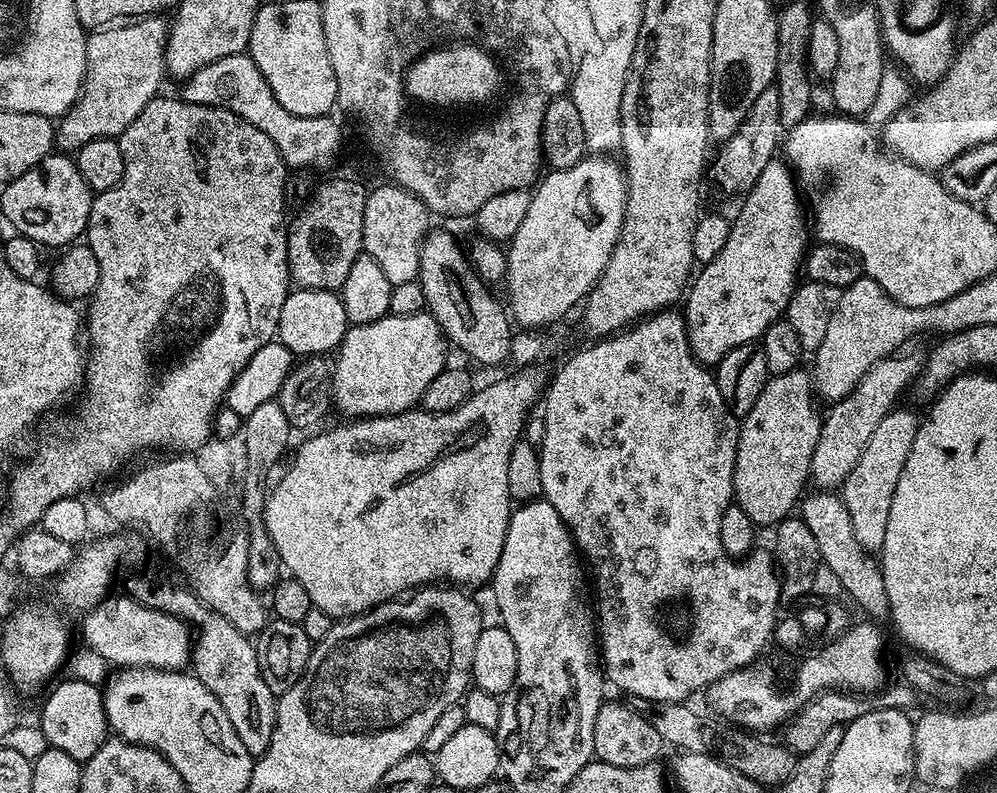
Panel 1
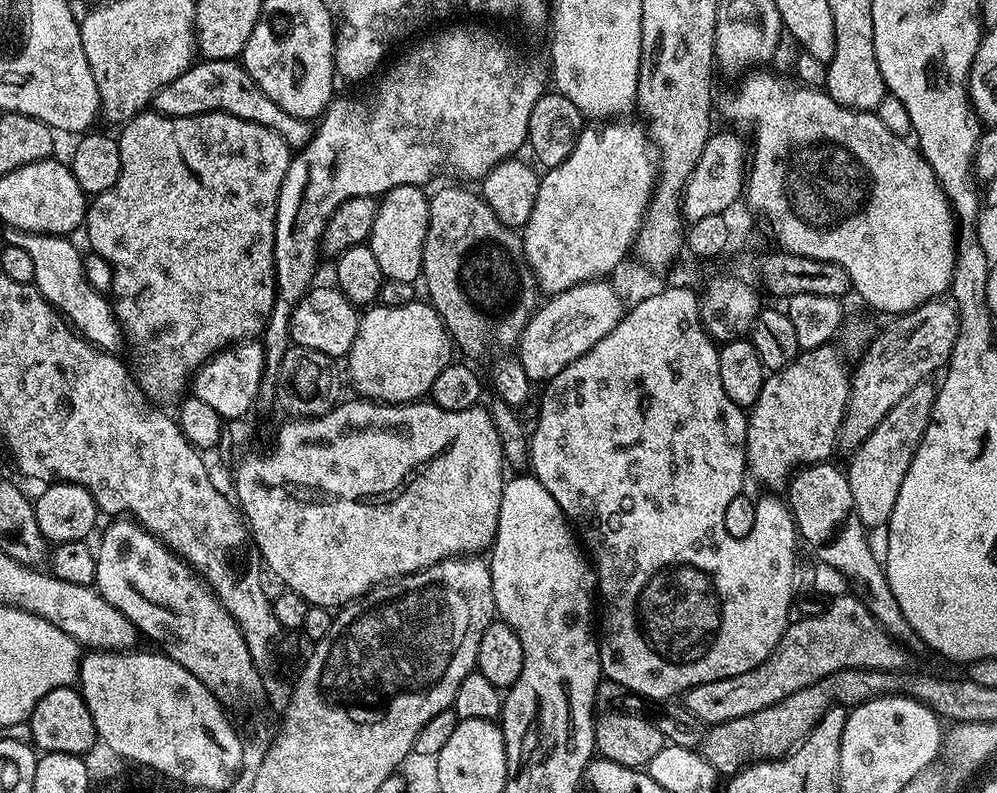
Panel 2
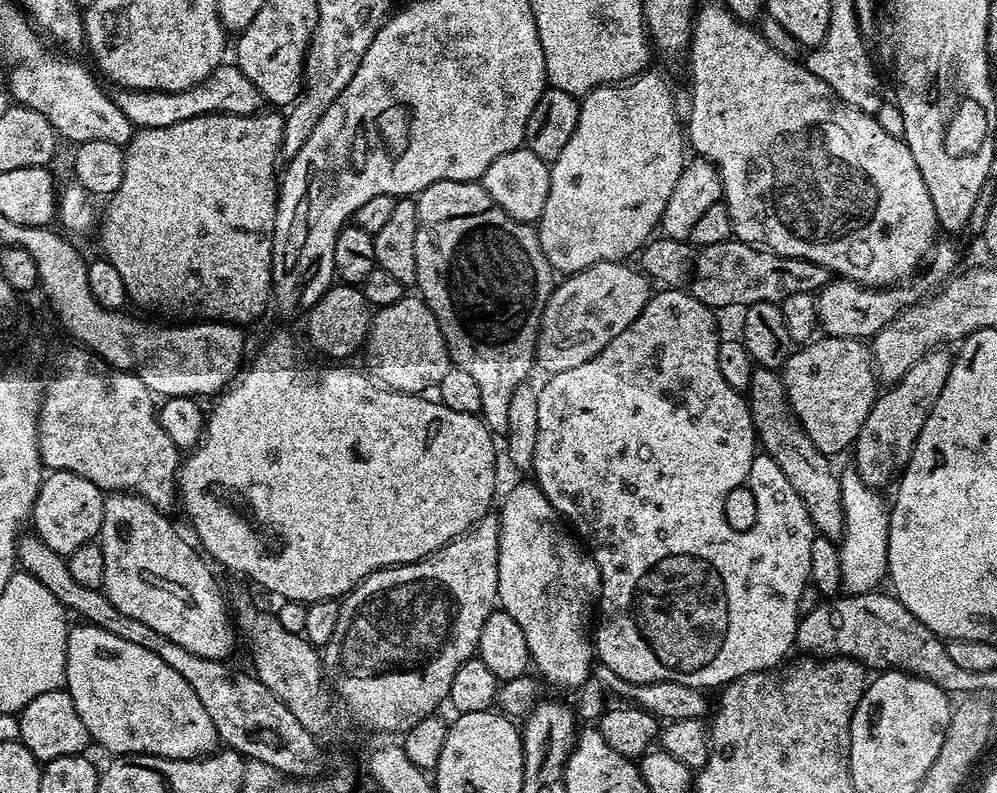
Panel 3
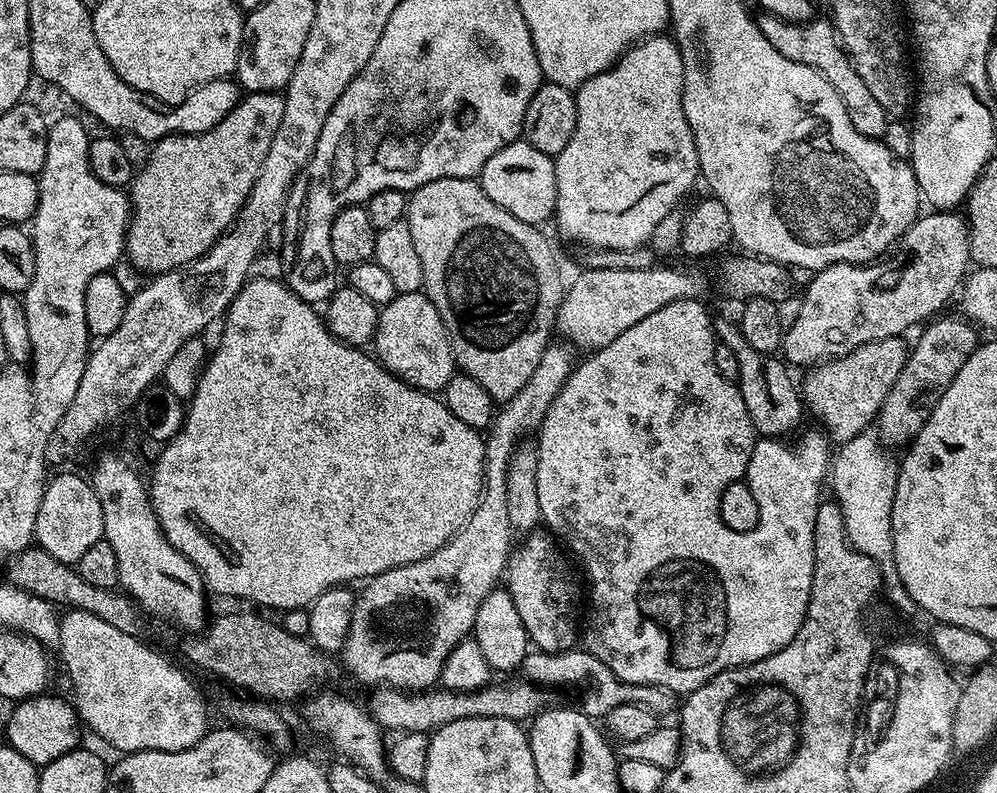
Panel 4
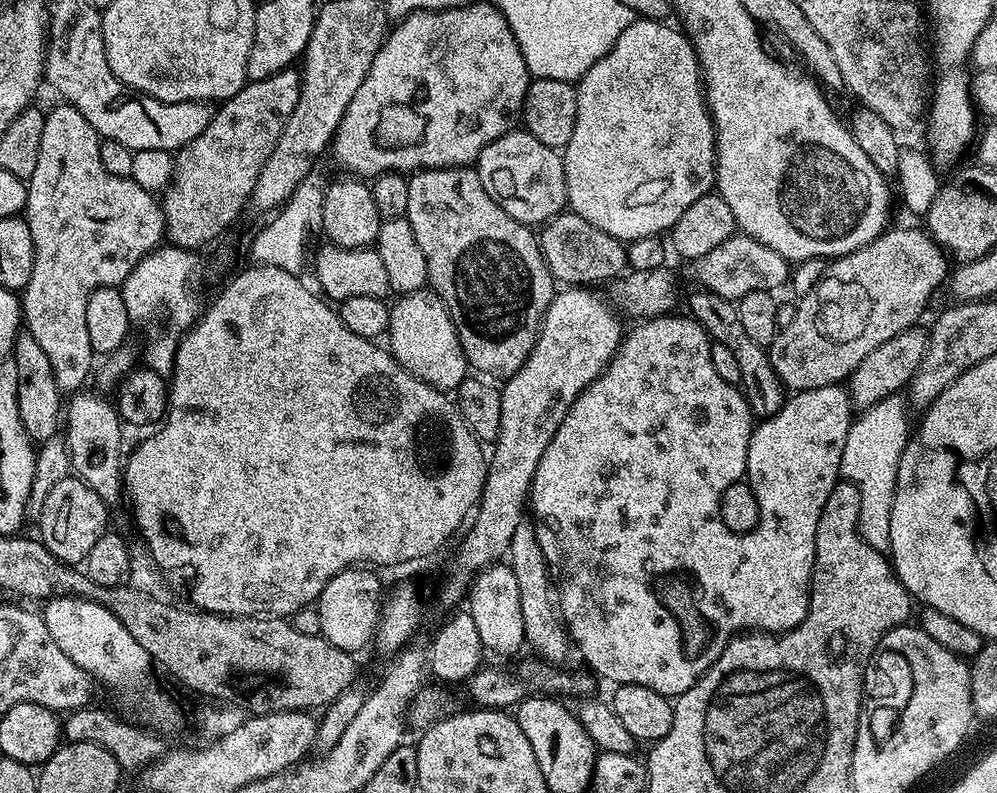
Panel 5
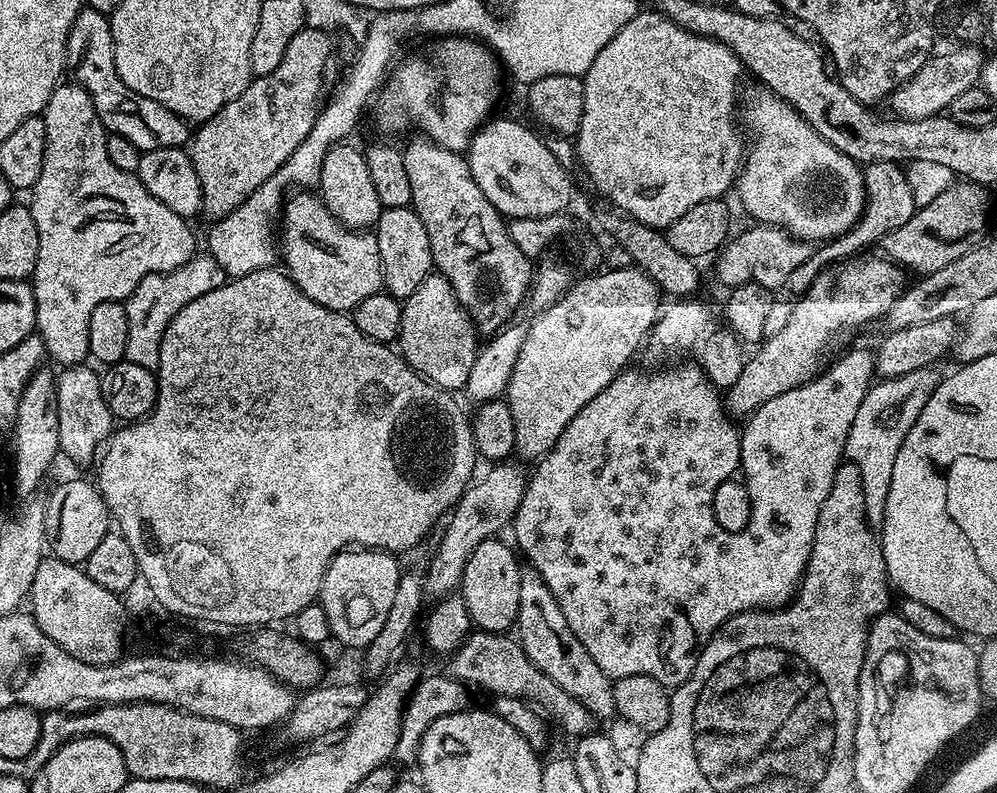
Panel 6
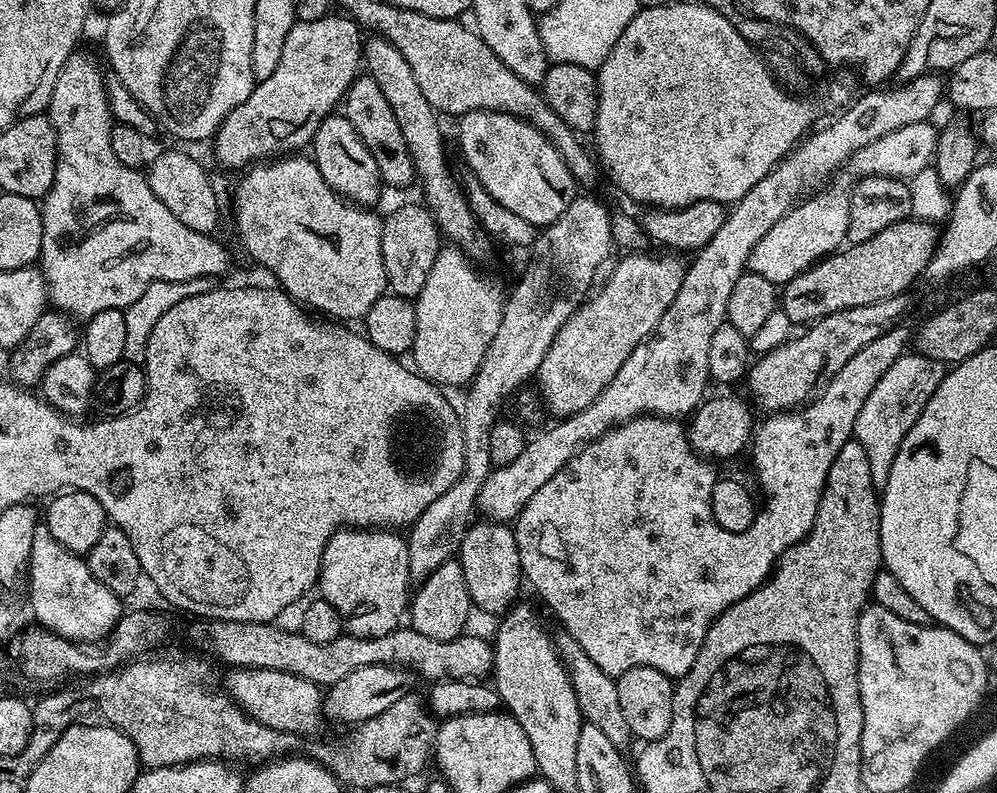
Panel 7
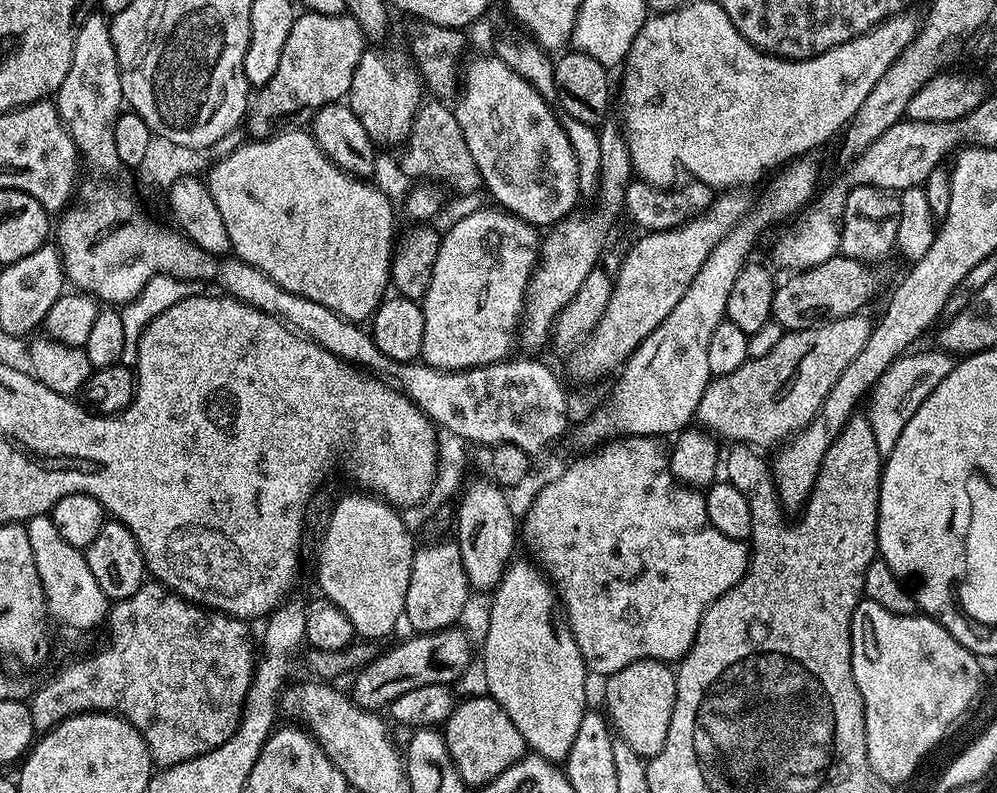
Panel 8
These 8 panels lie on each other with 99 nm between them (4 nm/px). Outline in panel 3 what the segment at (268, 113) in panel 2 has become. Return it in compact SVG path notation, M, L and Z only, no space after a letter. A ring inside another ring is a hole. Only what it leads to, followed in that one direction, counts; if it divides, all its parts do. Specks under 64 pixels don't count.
M222 62L202 82L181 92L142 92L134 88L120 88L114 99L118 110L130 118L137 129L174 126L174 122L186 122L190 118L205 116L211 112L233 112L236 116L252 116L261 111L262 97L258 86L242 74L235 63Z

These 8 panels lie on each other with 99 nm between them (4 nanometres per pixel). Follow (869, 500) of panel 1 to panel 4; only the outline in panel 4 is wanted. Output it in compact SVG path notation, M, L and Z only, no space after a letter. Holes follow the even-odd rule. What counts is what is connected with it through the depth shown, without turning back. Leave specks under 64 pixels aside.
M959 315L943 316L933 319L923 329L925 332L921 334L920 341L911 345L908 361L902 366L902 374L894 378L894 386L890 386L890 394L886 394L886 402L880 408L878 417L878 435L885 445L904 446L919 434L922 426L926 426L926 418L930 418L938 398L946 394L946 386L954 382L954 374L962 370L966 358L970 358L970 354L976 349L977 325Z

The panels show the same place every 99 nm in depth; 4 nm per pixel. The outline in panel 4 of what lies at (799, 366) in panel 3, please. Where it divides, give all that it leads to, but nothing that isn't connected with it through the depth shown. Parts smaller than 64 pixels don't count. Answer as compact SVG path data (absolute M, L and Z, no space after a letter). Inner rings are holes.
M899 336L866 342L850 350L850 354L826 360L803 373L802 399L807 411L824 423L822 428L829 441L841 445L873 427L890 386L894 386L894 378L902 374L902 366L908 361L910 348L904 342Z

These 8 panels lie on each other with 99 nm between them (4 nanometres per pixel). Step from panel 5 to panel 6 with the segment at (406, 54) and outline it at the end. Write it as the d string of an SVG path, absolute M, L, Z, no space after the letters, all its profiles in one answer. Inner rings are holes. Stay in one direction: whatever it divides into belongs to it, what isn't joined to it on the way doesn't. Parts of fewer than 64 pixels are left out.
M449 36L433 44L429 60L412 56L405 64L395 65L390 79L375 97L376 120L384 128L413 124L440 148L463 153L488 123L492 107L500 100L502 68L496 53L478 40Z

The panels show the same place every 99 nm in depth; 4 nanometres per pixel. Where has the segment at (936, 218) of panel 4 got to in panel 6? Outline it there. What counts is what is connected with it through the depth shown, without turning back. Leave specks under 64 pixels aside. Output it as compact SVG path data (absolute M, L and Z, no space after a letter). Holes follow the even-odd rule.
M883 255L867 256L847 261L839 269L841 272L837 274L836 280L832 274L819 276L812 283L811 288L793 303L787 327L783 328L779 334L767 337L755 349L756 356L749 355L745 359L742 378L738 378L738 382L734 382L734 386L727 389L726 392L726 408L733 417L747 418L762 406L762 402L766 402L770 398L778 398L778 394L786 394L786 390L794 390L798 386L810 382L815 376L820 375L825 367L824 359L835 348L849 343L849 341L847 342L848 336L854 335L863 324L872 324L875 320L883 321L887 317L890 306L906 287L906 279L904 280L906 272L899 264L893 264Z

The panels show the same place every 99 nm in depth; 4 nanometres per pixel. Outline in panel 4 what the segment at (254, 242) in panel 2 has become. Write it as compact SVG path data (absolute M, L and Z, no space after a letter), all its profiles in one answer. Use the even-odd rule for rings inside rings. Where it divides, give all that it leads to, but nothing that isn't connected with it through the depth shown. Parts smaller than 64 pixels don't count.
M249 92L241 99L239 104L234 106L234 110L230 114L226 114L226 118L222 118L222 122L218 122L218 126L214 126L210 130L205 132L199 132L198 134L190 134L189 136L175 135L167 136L161 140L155 141L151 145L148 153L148 161L142 165L139 165L135 169L132 183L130 185L130 215L128 217L128 234L126 237L126 260L137 272L141 274L159 274L161 272L171 272L177 268L182 268L186 264L192 263L197 260L200 256L205 256L208 251L211 250L212 244L219 238L224 232L227 232L232 227L232 221L240 215L240 207L246 202L246 198L250 194L250 186L254 186L254 178L258 178L258 170L262 170L262 158L266 158L266 150L270 150L270 142L274 142L274 133L278 131L278 122L282 122L282 110L284 109L284 97L280 92Z

